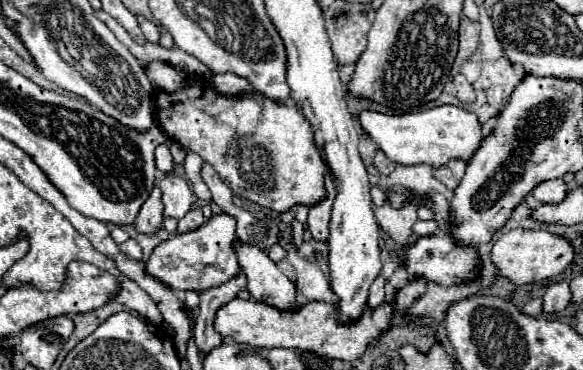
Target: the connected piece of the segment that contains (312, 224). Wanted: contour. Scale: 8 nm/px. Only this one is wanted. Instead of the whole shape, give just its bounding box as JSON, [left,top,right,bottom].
[308,173,336,241]

